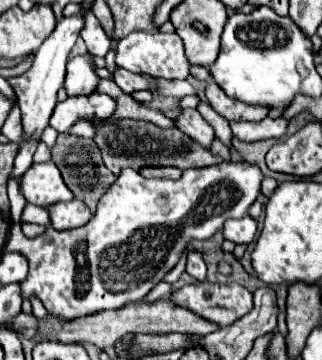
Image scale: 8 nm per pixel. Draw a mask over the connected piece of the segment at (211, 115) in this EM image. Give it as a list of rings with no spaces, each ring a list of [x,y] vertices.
[[[202,102],[200,106],[198,106],[198,112],[210,122],[210,126],[214,128],[214,132],[216,132],[216,136],[220,138],[220,140],[224,140],[228,146],[230,146],[230,140],[232,140],[232,132],[230,132],[230,126],[228,126],[228,120],[226,118],[222,118],[220,114],[216,114],[206,102]]]

